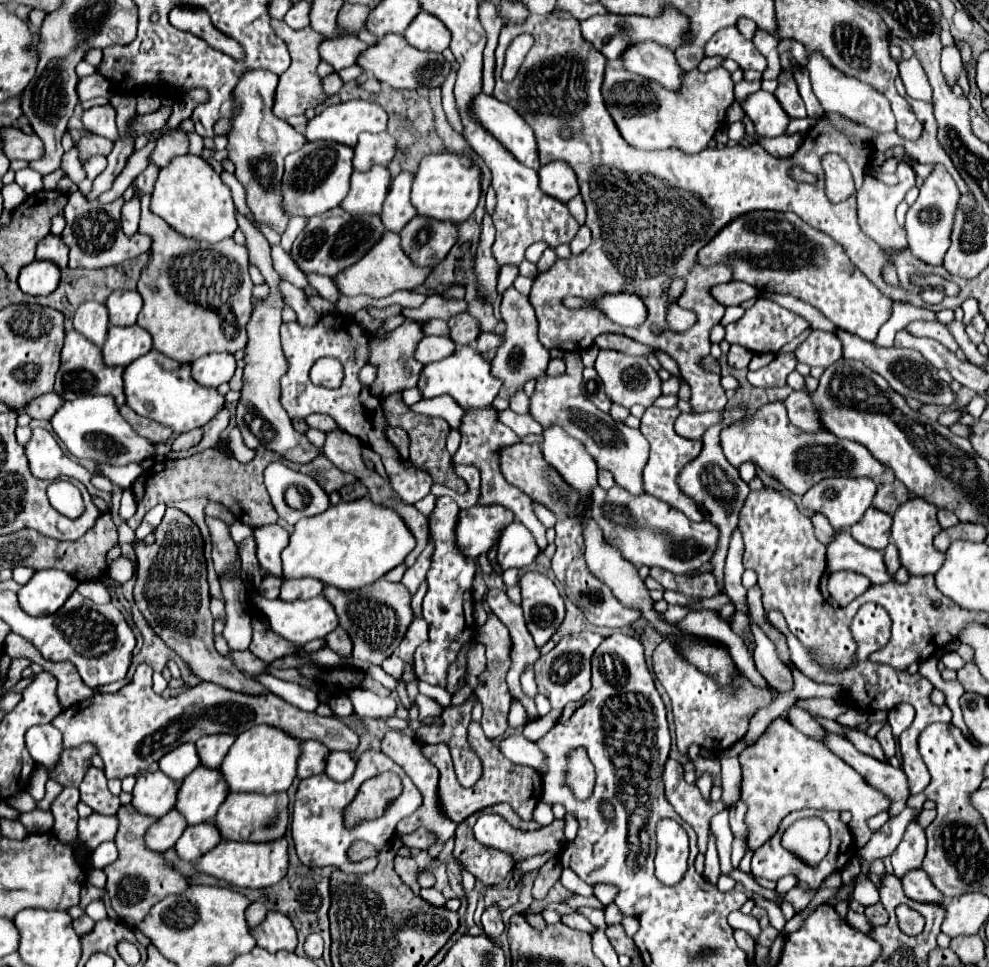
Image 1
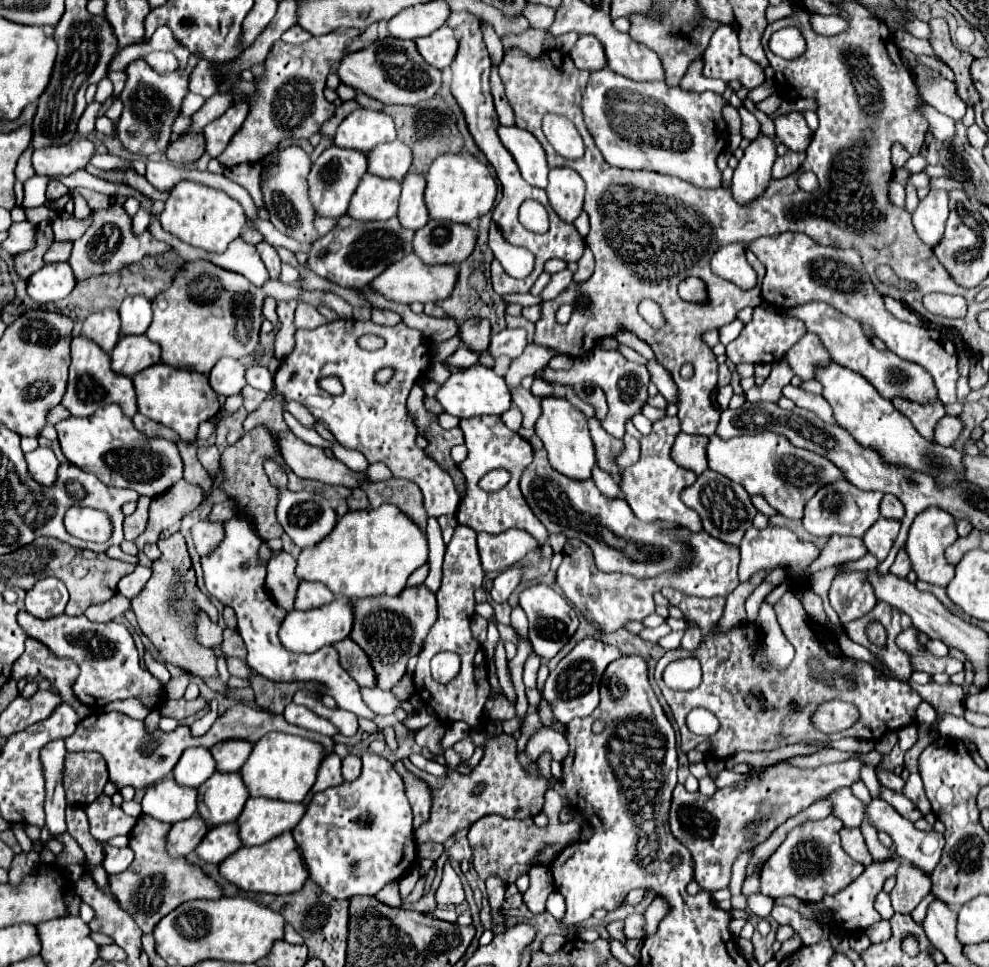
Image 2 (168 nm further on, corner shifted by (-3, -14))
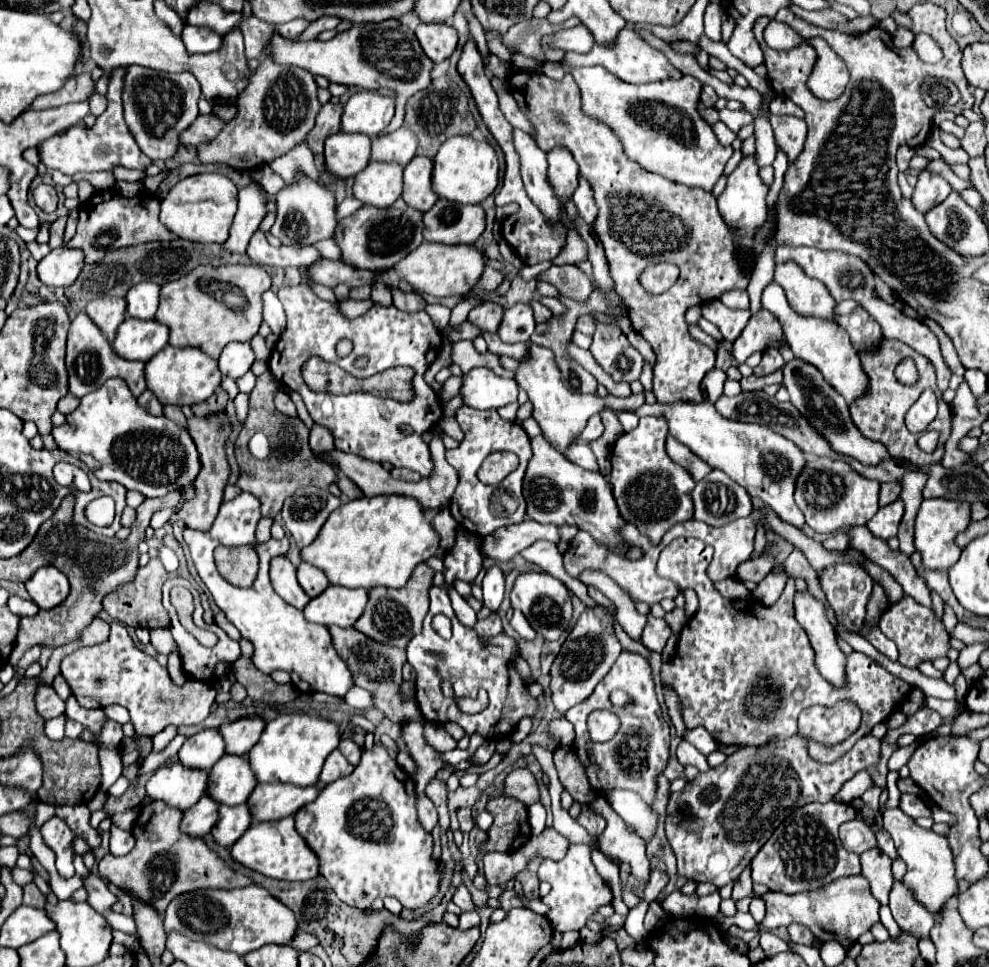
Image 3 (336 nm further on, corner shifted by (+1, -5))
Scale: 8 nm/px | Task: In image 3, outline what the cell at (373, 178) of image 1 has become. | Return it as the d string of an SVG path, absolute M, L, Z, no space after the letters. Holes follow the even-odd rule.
M369 161L369 165L357 173L353 195L367 205L389 207L403 191L403 167L397 163Z

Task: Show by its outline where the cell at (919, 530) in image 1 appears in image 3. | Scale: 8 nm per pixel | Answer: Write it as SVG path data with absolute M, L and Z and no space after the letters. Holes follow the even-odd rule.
M923 499L921 509L915 519L915 547L923 557L927 569L947 571L957 563L961 549L955 545L957 533L965 531L971 523L971 503L969 501L949 501L949 499Z

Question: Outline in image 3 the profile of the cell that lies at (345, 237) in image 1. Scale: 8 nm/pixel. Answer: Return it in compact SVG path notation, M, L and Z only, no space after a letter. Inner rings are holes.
M397 199L387 209L363 205L353 215L339 221L335 229L335 241L343 251L343 261L357 269L391 269L397 261L405 259L413 249L423 243L423 213L407 207L403 199Z

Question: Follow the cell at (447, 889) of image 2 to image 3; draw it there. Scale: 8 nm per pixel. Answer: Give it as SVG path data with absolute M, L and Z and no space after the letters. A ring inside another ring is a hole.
M461 885L461 887L455 891L453 903L455 903L463 913L465 913L465 911L475 911L475 905L473 905L473 901L471 901L471 893L467 891L465 885Z

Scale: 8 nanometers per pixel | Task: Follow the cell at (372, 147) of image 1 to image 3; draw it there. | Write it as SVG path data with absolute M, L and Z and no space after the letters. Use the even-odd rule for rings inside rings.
M401 127L385 137L373 139L373 161L397 161L399 165L407 165L417 153L417 137L409 129Z

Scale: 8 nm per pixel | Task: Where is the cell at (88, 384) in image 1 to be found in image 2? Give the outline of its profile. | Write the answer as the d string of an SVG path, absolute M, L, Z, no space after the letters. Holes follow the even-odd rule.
M77 336L71 342L71 366L69 366L69 384L61 404L73 416L91 416L97 408L117 402L125 416L133 418L137 412L135 390L129 376L119 376L109 368L109 356L95 342L89 342L85 336Z

